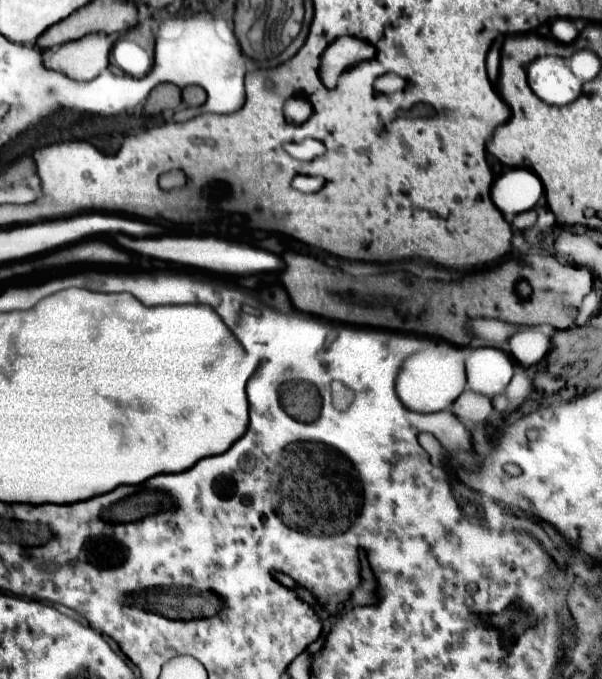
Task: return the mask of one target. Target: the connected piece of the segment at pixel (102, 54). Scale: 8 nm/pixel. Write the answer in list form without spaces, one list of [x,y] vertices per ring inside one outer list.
[[[91,33],[77,41],[69,41],[57,49],[43,51],[45,67],[63,71],[71,79],[89,81],[109,67],[109,51],[117,37],[105,37],[105,33]]]

